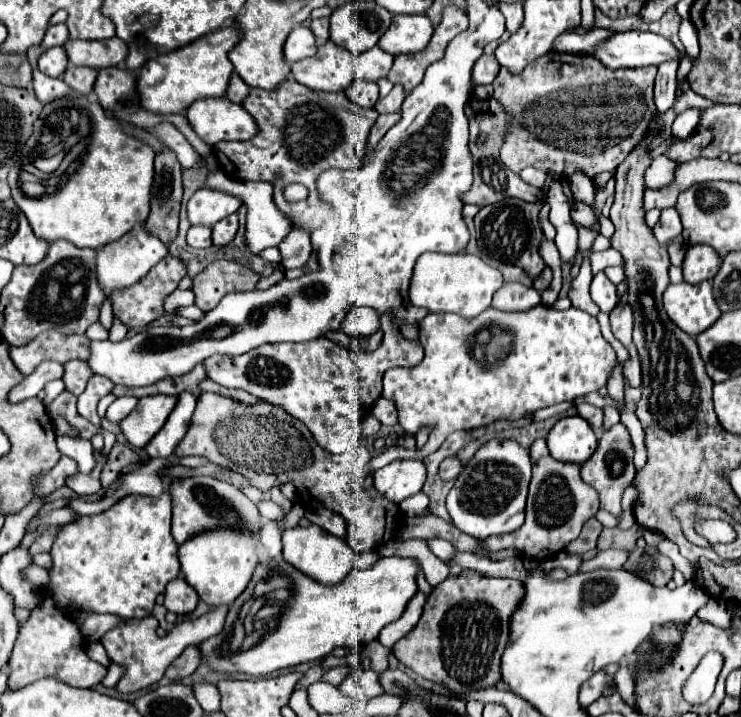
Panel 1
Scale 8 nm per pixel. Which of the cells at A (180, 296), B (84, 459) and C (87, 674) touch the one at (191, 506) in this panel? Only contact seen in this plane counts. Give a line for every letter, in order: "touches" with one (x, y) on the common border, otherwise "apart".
A: apart
B: apart
C: touches (171, 517)

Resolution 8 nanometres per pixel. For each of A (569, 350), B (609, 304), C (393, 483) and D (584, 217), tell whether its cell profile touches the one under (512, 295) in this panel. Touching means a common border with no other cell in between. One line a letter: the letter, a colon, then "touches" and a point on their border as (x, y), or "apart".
A: touches (514, 311)
B: apart
C: apart
D: apart

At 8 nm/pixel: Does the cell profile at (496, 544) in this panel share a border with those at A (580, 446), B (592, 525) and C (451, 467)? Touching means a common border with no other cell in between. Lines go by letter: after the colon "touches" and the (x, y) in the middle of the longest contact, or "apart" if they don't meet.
A: touches (555, 458)
B: touches (579, 534)
C: apart

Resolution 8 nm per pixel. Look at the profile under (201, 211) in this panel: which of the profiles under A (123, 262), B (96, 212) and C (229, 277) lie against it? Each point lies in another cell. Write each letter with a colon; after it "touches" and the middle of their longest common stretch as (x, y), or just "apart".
A: apart
B: apart
C: apart

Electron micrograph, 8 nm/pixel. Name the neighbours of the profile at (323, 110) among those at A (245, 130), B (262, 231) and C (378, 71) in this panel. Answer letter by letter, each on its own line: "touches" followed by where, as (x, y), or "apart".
A: touches (243, 140)
B: touches (261, 181)
C: apart

